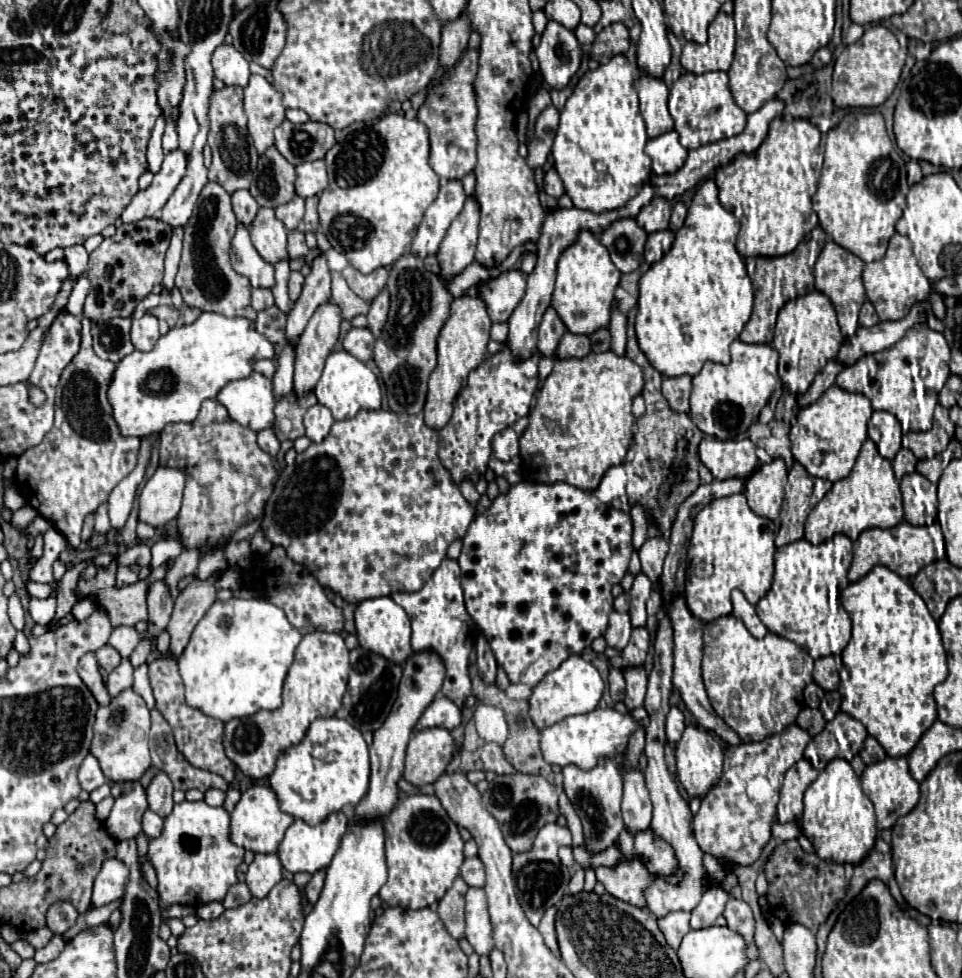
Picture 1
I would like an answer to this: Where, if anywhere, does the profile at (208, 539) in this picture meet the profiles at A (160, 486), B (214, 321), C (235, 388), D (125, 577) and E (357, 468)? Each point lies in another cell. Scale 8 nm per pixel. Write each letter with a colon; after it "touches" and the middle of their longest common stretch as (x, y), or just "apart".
A: touches (183, 489)
B: touches (187, 422)
C: touches (232, 418)
D: apart
E: touches (272, 491)

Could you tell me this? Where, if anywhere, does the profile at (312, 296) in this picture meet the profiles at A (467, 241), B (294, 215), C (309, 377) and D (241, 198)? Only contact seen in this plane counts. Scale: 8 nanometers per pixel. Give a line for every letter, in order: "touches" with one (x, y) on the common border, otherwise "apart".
A: apart
B: apart
C: touches (309, 320)
D: apart

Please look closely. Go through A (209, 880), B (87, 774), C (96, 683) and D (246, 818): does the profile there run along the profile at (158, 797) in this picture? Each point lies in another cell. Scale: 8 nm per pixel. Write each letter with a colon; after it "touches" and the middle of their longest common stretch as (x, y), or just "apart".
A: touches (170, 812)
B: apart
C: apart
D: apart

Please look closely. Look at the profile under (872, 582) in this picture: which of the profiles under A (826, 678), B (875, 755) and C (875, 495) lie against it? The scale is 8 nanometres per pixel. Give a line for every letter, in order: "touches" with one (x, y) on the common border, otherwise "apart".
A: touches (839, 680)
B: touches (879, 744)
C: apart

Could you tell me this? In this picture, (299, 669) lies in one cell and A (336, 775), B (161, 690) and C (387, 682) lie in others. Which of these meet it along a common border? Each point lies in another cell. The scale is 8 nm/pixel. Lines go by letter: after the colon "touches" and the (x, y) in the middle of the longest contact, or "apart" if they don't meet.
A: touches (299, 741)
B: touches (224, 750)
C: touches (347, 682)

